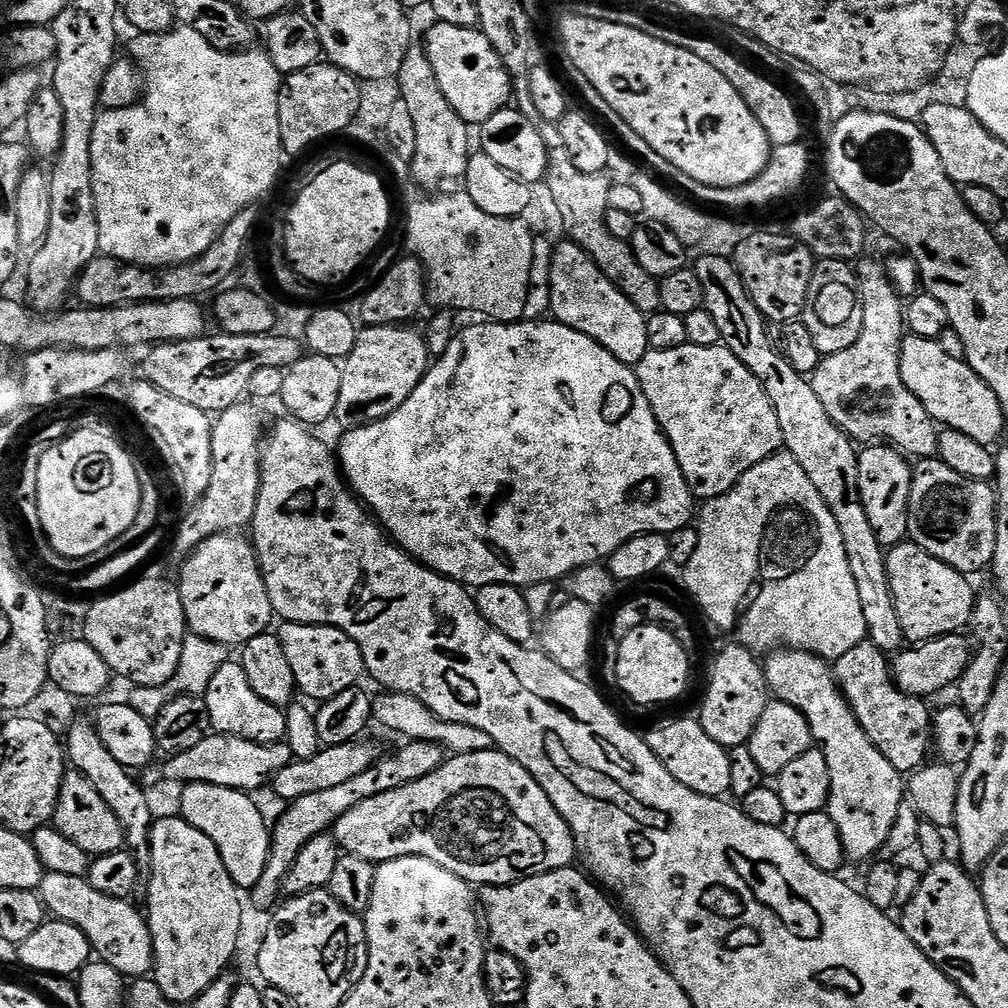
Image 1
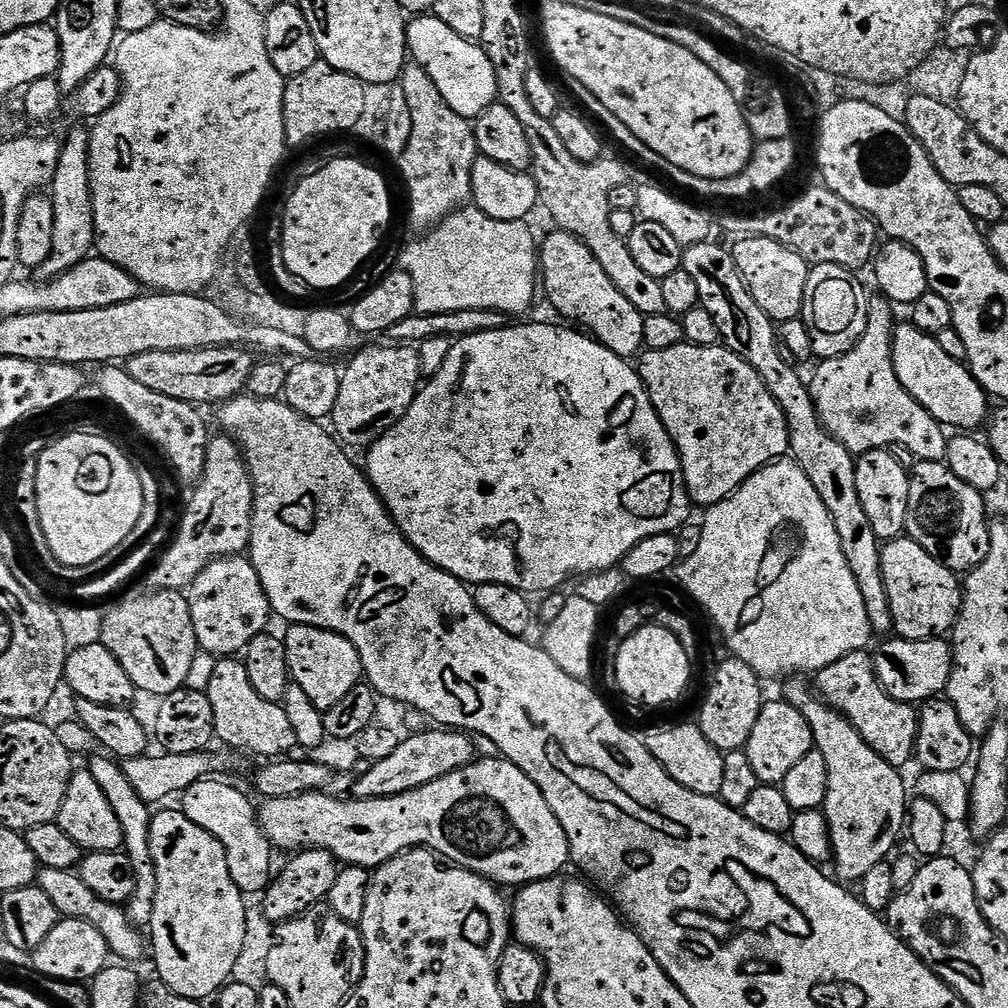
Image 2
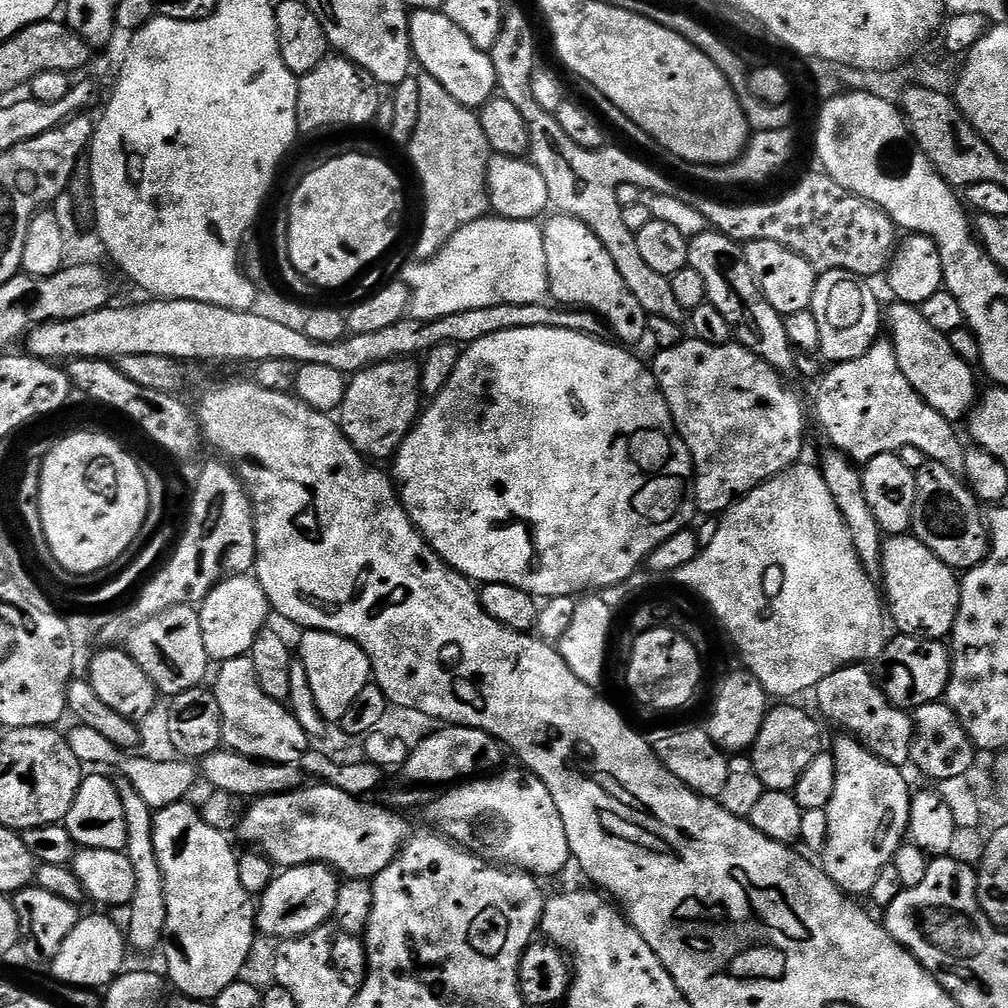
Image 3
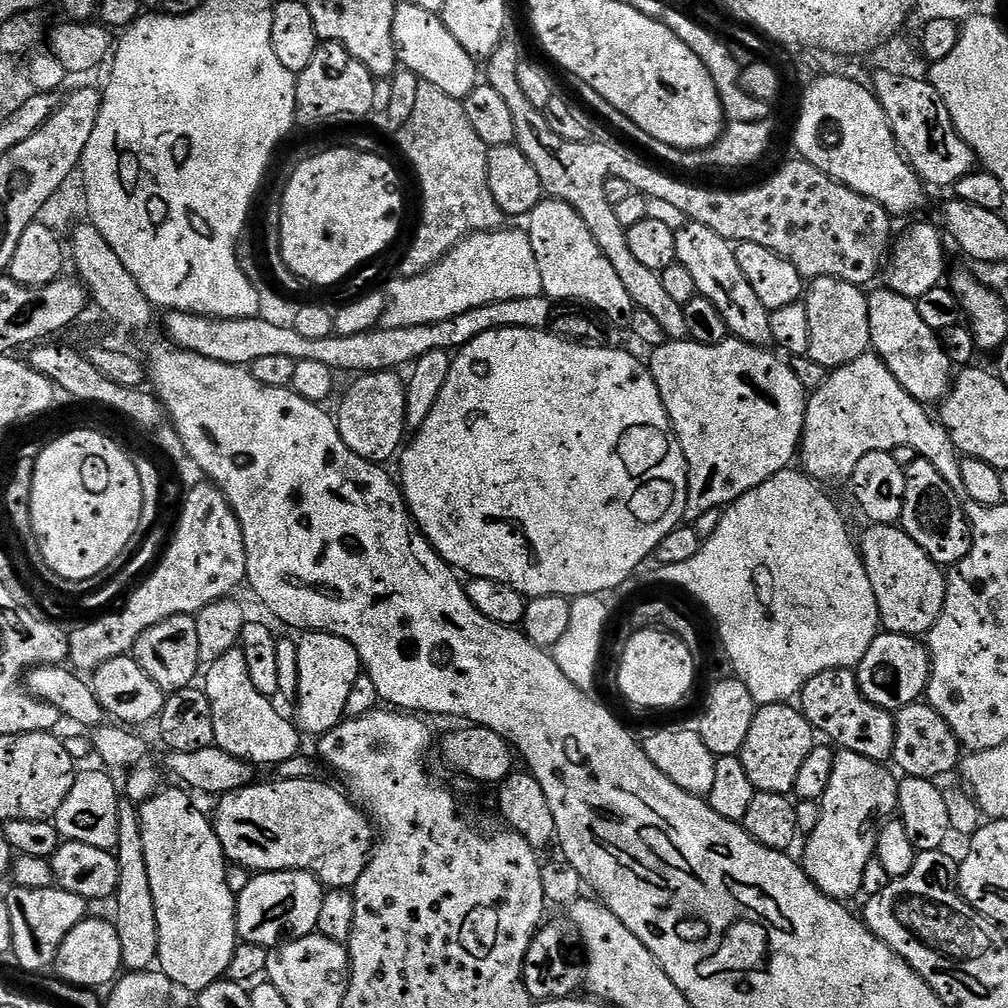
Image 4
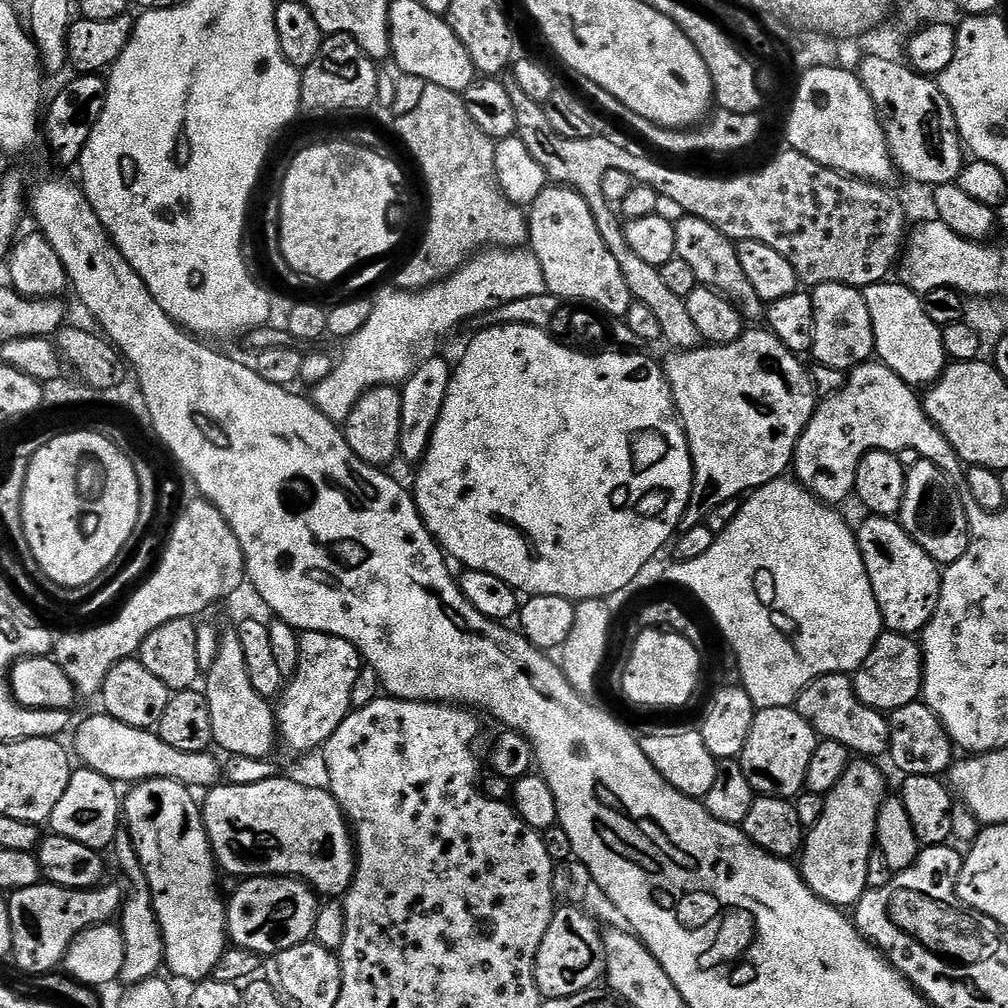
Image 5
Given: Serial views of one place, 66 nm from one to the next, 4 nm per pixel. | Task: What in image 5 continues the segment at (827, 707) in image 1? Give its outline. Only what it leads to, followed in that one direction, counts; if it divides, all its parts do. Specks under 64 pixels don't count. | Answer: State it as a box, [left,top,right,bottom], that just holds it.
[798,758,886,910]

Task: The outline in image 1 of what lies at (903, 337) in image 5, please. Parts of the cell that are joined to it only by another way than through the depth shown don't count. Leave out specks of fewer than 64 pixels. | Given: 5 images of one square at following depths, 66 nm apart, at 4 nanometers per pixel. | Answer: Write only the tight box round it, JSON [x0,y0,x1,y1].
[900,334,1006,446]

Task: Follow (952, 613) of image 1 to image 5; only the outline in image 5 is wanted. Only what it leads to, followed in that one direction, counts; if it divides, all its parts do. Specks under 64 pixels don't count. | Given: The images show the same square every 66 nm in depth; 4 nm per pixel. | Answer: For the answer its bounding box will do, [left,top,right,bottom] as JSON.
[856,515,941,636]

